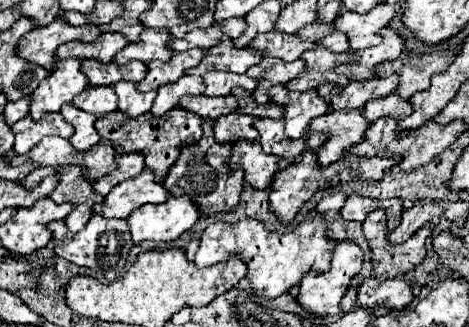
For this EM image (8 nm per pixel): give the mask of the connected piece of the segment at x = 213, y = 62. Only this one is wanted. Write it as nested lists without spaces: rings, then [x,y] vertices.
[[[223,36],[223,40],[217,46],[209,48],[207,56],[187,74],[203,76],[209,70],[227,70],[227,72],[243,74],[253,64],[259,64],[259,58],[265,58],[263,52],[255,52],[255,48],[235,48],[233,38]]]

